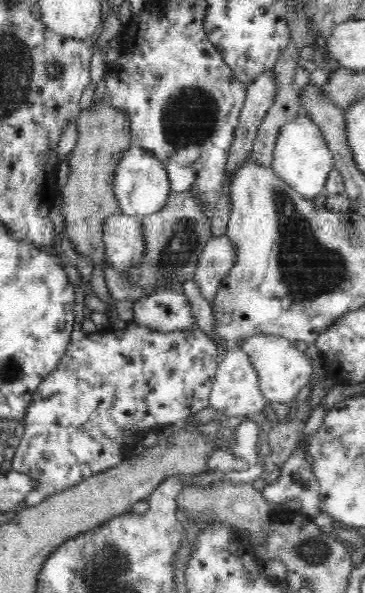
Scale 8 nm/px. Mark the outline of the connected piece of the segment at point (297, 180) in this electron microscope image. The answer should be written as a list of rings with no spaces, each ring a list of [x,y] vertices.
[[[300,113],[292,122],[280,128],[275,144],[272,170],[304,198],[314,199],[323,193],[330,171],[335,168],[333,152],[323,139],[319,126],[308,116]]]

